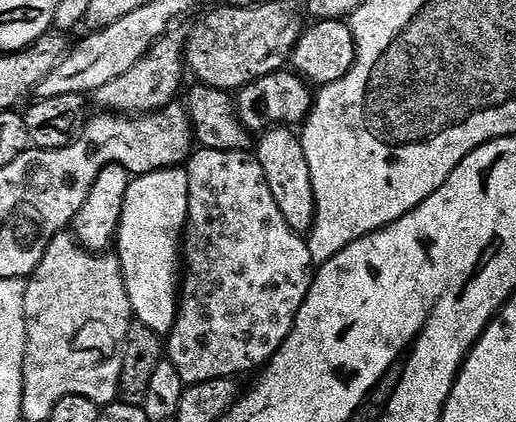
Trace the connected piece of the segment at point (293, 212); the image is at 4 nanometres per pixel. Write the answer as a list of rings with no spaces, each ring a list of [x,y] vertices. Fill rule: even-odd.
[[[270,128],[262,135],[263,138],[256,142],[256,157],[260,168],[264,168],[272,196],[276,196],[276,204],[280,212],[284,212],[284,220],[288,220],[290,227],[297,234],[309,235],[314,229],[316,200],[312,188],[312,172],[308,172],[308,156],[304,156],[302,139],[290,128]]]

